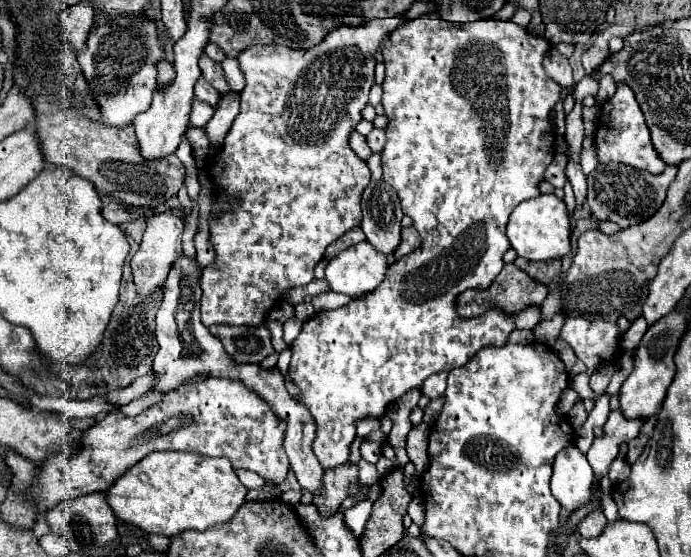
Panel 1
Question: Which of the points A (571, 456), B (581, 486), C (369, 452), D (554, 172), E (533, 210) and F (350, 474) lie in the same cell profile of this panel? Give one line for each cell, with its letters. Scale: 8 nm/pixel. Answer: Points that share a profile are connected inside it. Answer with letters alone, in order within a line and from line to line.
A B
C
D
E
F

